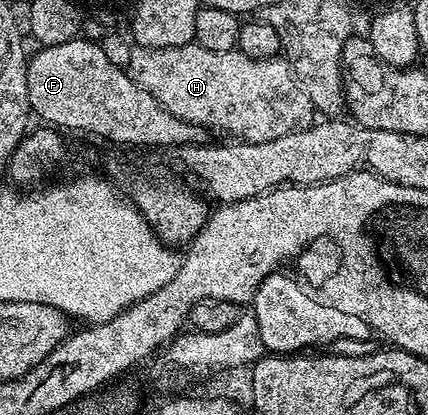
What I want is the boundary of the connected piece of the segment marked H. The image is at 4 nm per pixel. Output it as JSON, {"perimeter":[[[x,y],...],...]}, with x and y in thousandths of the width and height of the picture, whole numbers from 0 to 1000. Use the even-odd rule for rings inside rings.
{"perimeter":[[[460,106],[360,118],[336,108],[308,116],[294,161],[306,188],[395,277],[432,287],[470,308],[533,311],[540,320],[577,320],[591,345],[657,335],[657,325],[715,311],[731,292],[731,265],[713,219],[689,198],[680,154],[659,135],[589,142],[558,125],[479,123]]]}

